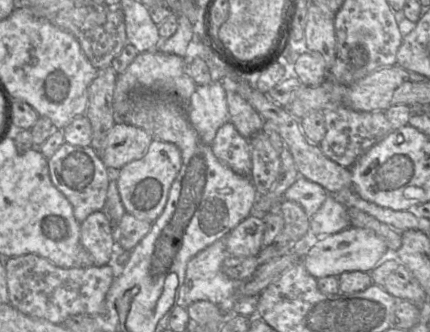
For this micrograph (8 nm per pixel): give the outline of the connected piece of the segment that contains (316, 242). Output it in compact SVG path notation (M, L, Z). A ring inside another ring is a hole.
M351 226L333 235L313 239L303 264L315 279L328 276L338 278L344 272L353 271L370 273L388 250L386 241L373 230Z

